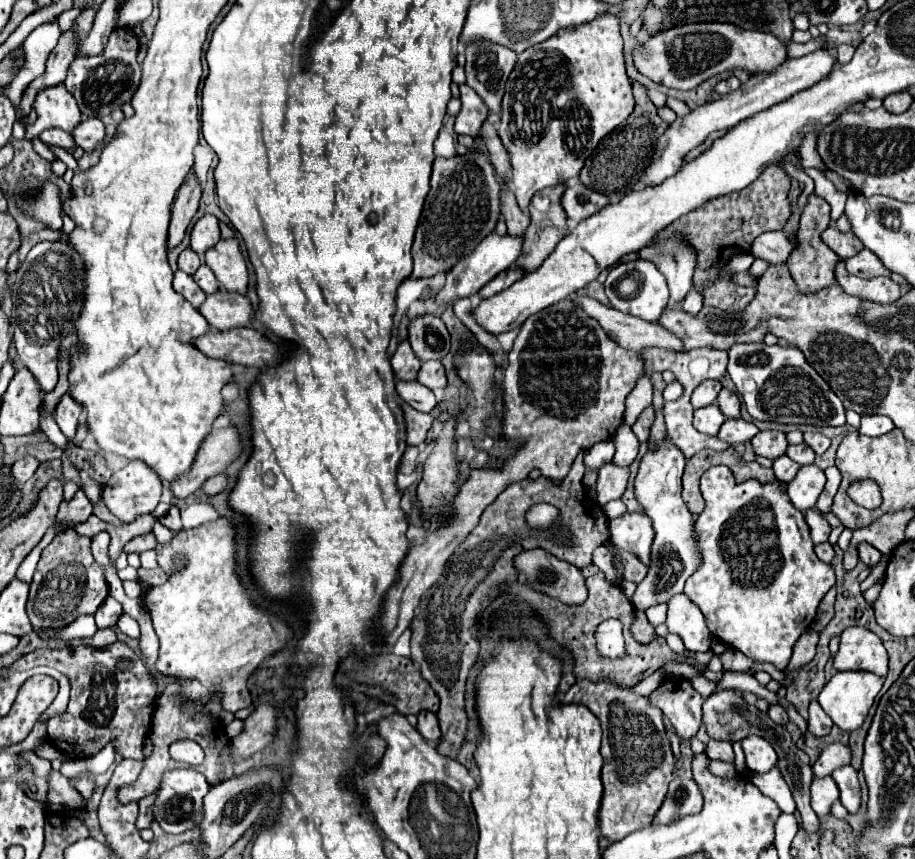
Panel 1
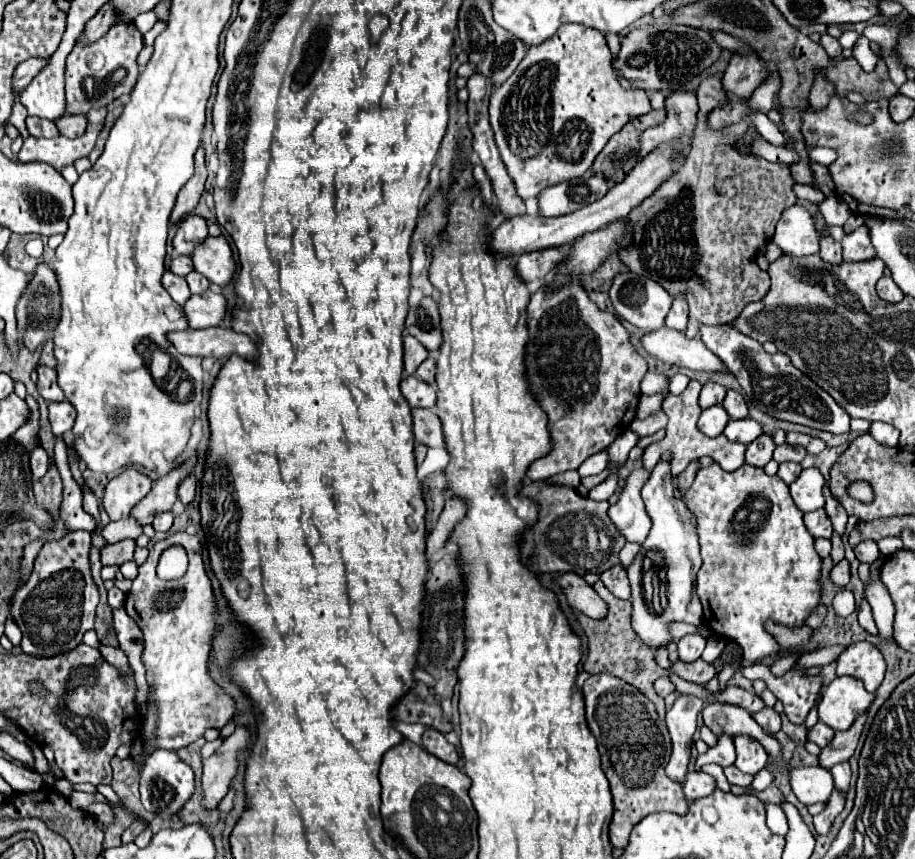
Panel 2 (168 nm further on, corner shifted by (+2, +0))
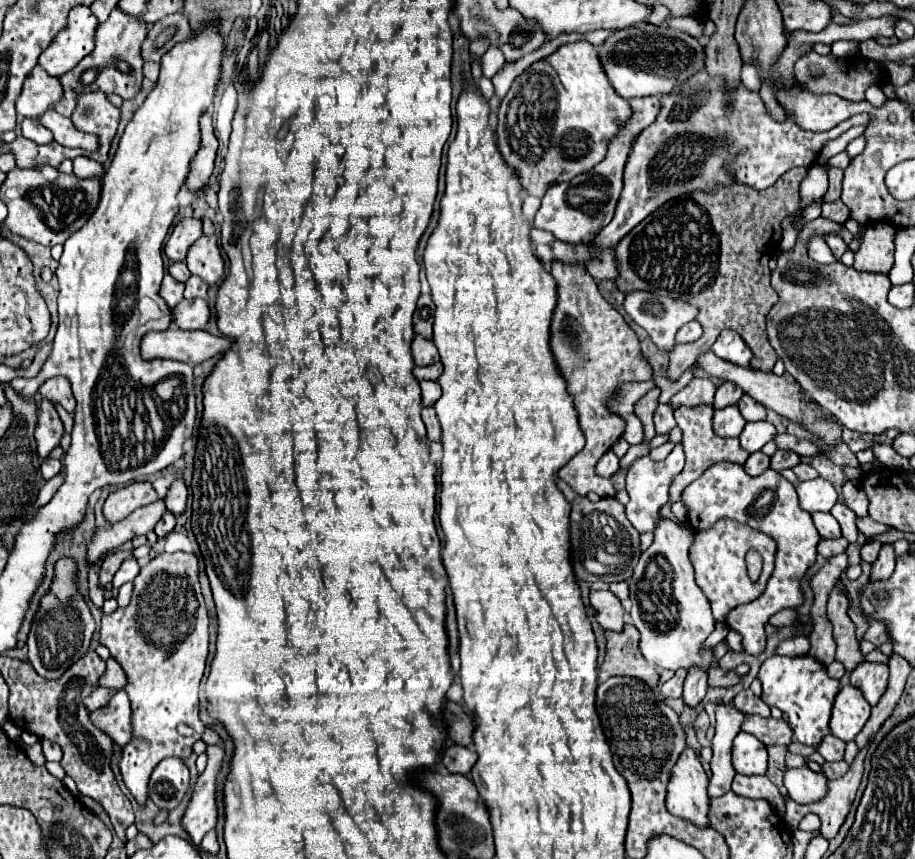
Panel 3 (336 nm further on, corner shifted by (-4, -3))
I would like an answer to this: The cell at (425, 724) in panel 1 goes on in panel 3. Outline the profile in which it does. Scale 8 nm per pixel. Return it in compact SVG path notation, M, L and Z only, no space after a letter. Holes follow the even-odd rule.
M450 745L450 747L442 749L440 761L446 767L446 771L468 775L472 765L476 763L476 753L468 747L462 747L462 745Z

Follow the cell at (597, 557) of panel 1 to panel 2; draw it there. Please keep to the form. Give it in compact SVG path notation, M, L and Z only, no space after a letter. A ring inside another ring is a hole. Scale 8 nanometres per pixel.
M618 564L606 572L600 574L600 580L604 582L604 586L616 596L616 598L622 598L622 600L628 600L630 598L630 584L628 584L628 576L626 576L626 570Z

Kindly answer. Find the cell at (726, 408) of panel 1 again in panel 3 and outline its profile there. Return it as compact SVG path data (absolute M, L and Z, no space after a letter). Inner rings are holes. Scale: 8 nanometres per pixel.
M742 395L742 399L738 401L736 407L740 409L740 413L742 413L742 417L746 421L762 421L762 419L766 419L764 405L762 403L756 403L750 395Z

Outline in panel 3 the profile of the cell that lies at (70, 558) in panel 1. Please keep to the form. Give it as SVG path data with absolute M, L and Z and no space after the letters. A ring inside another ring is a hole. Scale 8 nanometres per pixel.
M60 557L54 565L54 579L50 591L42 595L28 633L28 657L32 667L48 679L60 677L72 663L86 655L94 629L96 621L78 587L76 561L72 557Z

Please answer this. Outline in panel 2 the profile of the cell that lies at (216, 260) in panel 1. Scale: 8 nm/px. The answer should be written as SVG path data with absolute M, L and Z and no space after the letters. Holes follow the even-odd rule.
M206 236L192 252L194 270L218 286L226 286L234 276L234 258L224 236Z

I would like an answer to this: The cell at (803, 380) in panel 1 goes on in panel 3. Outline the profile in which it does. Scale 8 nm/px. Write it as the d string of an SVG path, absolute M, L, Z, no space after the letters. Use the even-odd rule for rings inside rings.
M722 331L720 337L716 339L716 343L712 345L712 351L724 359L724 361L730 361L734 365L740 365L740 367L746 367L746 369L752 369L750 361L752 361L752 351L750 347L744 343L744 339L740 335L736 335L736 331Z

